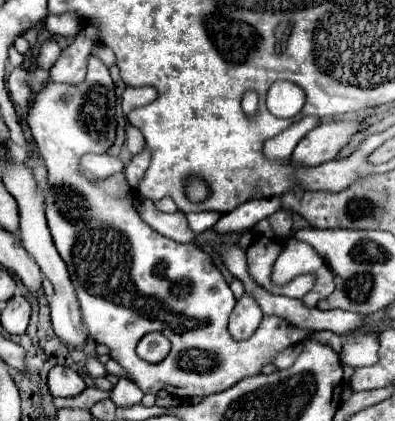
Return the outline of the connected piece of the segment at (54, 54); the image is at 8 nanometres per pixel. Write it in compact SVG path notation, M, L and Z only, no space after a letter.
M45 40L45 42L41 44L41 52L39 52L37 64L49 70L49 68L57 62L59 54L61 54L61 46L59 46L59 42L57 42L57 40Z

